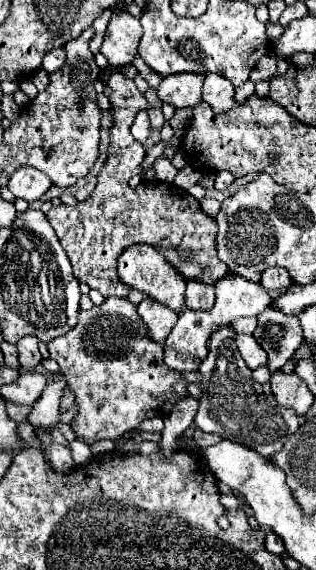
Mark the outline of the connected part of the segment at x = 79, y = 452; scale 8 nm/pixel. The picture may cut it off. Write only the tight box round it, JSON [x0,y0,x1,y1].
[70,441,92,465]

